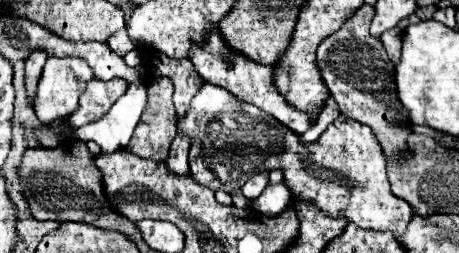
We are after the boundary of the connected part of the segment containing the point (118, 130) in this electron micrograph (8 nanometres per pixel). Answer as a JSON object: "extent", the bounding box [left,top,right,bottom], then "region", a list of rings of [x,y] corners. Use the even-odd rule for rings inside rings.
{"extent":[75,82,147,152],"region":[[[143,82],[131,84],[129,90],[109,108],[107,116],[101,116],[97,122],[79,128],[75,138],[81,142],[97,142],[103,152],[123,150],[133,136],[133,130],[141,118],[141,112],[147,104],[147,88]]]}

